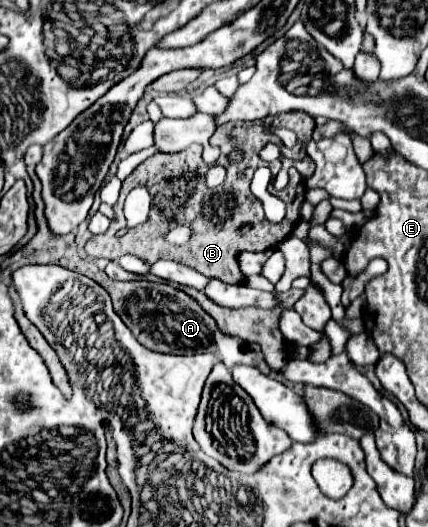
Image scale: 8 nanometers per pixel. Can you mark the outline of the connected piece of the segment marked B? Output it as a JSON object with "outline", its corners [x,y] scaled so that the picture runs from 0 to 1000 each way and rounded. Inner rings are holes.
{"outline":[[[673,211],[673,214],[650,214],[650,218],[621,222],[621,226],[570,230],[570,233],[537,230],[528,237],[514,237],[509,249],[500,252],[500,260],[491,264],[491,275],[505,275],[519,287],[519,298],[514,298],[509,309],[523,306],[523,317],[528,317],[528,343],[509,359],[491,359],[477,347],[477,328],[481,324],[477,324],[472,279],[467,275],[444,275],[439,283],[430,283],[421,290],[402,290],[402,294],[364,290],[364,294],[346,298],[327,317],[318,317],[318,324],[308,332],[299,332],[290,340],[285,359],[280,359],[280,378],[266,389],[271,419],[257,427],[257,435],[248,442],[224,446],[224,450],[215,450],[201,461],[206,484],[271,495],[285,484],[304,480],[304,484],[318,484],[318,488],[346,495],[346,499],[364,499],[369,491],[397,491],[397,495],[430,499],[430,503],[467,514],[481,526],[514,529],[514,533],[537,537],[537,541],[565,541],[570,537],[570,522],[561,518],[551,484],[565,472],[621,476],[636,465],[664,457],[673,446],[682,446],[682,438],[692,435],[692,427],[701,419],[696,400],[701,400],[710,370],[715,370],[710,336],[687,317],[673,324],[678,347],[673,347],[673,355],[664,362],[645,362],[640,351],[631,347],[626,362],[636,370],[654,374],[668,385],[664,419],[659,423],[631,423],[617,412],[612,381],[598,378],[589,370],[589,362],[584,362],[589,332],[612,313],[612,302],[607,302],[603,290],[626,268],[636,268],[636,271],[645,271],[659,283],[659,290],[668,298],[678,298],[687,306],[710,302],[715,298],[710,283],[715,283],[720,268],[729,264],[729,249],[734,249],[734,226],[724,218],[715,218],[715,214],[706,214],[706,211]],[[654,241],[682,245],[696,256],[696,268],[692,268],[692,275],[682,283],[668,283],[650,256],[626,252],[626,245],[654,245]],[[542,283],[565,283],[570,287],[570,306],[561,313],[542,313],[528,302],[533,287],[542,287]],[[332,347],[346,355],[346,362],[355,370],[350,412],[346,412],[346,419],[336,427],[294,435],[294,419],[290,419],[290,408],[285,408],[290,378],[294,378],[304,359],[313,359],[313,355],[322,355]],[[570,423],[589,423],[589,438],[575,442],[575,446],[551,446],[551,431],[561,431]],[[411,427],[439,427],[449,435],[449,454],[430,469],[407,469],[407,465],[388,461],[388,454],[383,454],[383,446]],[[276,435],[294,435],[290,450],[271,450]]]}

